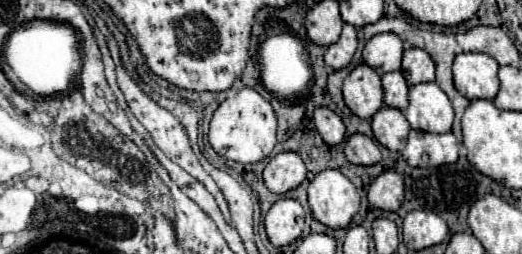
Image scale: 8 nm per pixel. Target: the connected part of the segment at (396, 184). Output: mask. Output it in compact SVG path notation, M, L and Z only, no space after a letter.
M395 170L383 172L371 184L367 198L369 198L369 204L377 210L389 210L389 212L399 210L403 202L403 176Z

